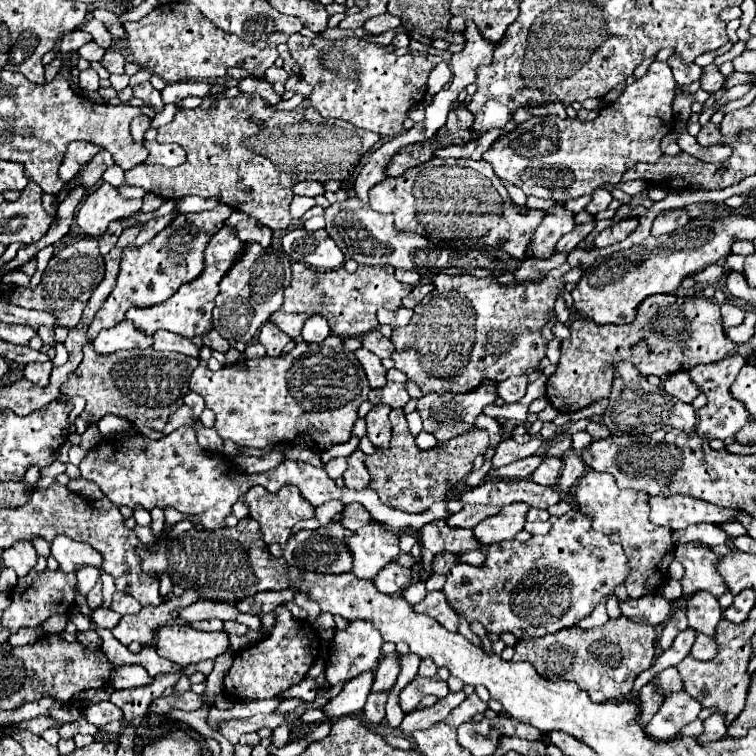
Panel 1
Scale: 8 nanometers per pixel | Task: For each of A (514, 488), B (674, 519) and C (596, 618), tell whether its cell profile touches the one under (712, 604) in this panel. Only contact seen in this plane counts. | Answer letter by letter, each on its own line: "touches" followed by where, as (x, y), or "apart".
A: apart
B: apart
C: apart

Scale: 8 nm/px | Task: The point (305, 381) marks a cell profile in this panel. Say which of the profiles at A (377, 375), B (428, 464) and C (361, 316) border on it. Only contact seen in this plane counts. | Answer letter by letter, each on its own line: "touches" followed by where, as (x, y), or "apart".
A: touches (363, 369)
B: apart
C: touches (336, 335)

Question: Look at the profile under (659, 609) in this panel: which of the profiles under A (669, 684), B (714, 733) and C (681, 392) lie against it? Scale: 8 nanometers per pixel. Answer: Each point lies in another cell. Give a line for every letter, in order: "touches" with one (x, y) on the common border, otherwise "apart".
A: apart
B: apart
C: apart

